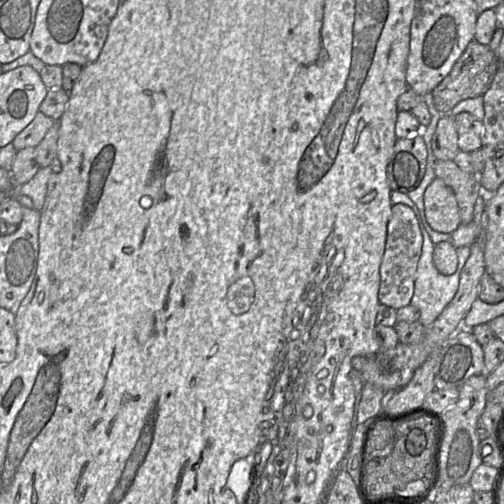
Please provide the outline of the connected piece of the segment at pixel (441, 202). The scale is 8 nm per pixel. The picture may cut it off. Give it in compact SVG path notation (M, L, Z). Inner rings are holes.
M434 178L424 192L427 223L441 233L453 233L461 224L454 191L440 178Z

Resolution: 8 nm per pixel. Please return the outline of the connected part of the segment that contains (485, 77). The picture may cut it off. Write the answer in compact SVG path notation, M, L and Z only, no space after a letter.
M473 39L462 55L453 65L448 75L431 91L435 108L444 114L461 101L483 96L491 86L498 69L496 52L489 45L484 45Z

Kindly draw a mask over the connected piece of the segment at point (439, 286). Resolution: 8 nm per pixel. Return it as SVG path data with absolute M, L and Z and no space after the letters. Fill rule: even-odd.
M422 230L423 245L415 274L414 293L410 302L420 311L419 322L430 326L454 298L463 267L469 258L470 247L456 249L458 267L452 275L441 274L433 262L435 244L426 230Z

